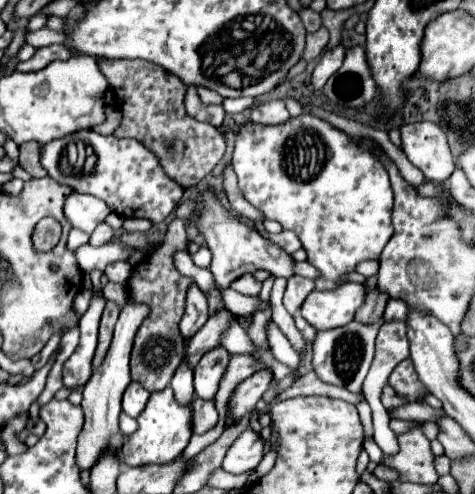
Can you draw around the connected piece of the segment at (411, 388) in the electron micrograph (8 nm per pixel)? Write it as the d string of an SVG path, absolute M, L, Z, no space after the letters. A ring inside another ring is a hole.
M408 358L408 360L402 360L402 362L392 370L388 382L390 382L390 386L392 386L398 394L408 396L408 398L414 400L414 402L418 402L418 400L422 398L422 394L428 392L428 390L420 384L420 380L418 380L418 376L416 376L416 370L414 370L414 364L412 364L410 358Z

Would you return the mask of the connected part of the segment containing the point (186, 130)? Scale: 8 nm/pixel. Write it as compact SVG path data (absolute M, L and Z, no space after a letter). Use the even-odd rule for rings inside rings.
M110 60L100 62L100 70L114 88L124 120L114 136L136 138L156 152L166 174L180 186L194 186L220 162L226 150L220 128L190 118L184 110L184 82L164 72L164 68L146 60Z

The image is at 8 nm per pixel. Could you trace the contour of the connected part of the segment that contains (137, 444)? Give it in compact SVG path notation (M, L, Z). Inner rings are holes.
M168 386L160 392L154 392L138 416L138 430L128 438L128 444L122 452L122 462L128 466L144 464L164 464L182 454L192 436L192 404L178 404L174 390Z

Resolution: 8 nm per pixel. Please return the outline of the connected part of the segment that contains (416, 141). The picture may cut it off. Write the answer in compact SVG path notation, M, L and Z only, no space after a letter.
M416 122L400 128L402 150L408 160L432 182L448 180L454 172L454 158L444 130L432 122Z

